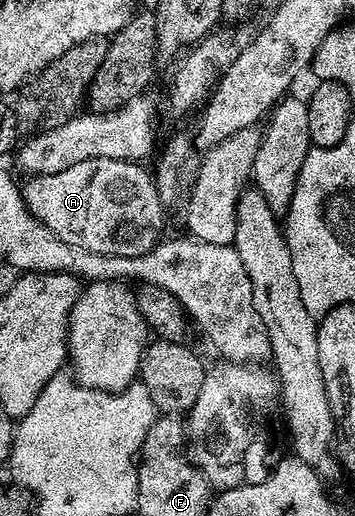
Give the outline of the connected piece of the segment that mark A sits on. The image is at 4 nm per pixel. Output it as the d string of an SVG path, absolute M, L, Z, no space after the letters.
M96 158L73 164L61 172L32 175L24 183L22 194L30 212L45 227L55 232L64 243L99 255L117 255L134 258L145 255L154 249L160 241L163 228L165 207L158 195L154 175L136 162L123 161L119 158Z

